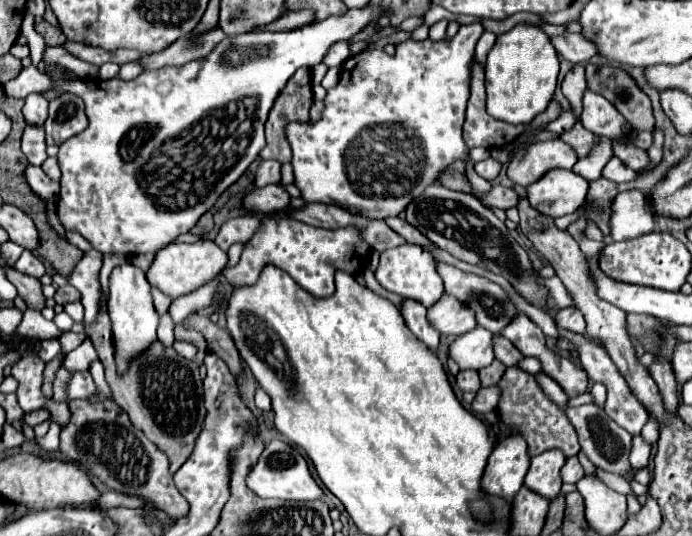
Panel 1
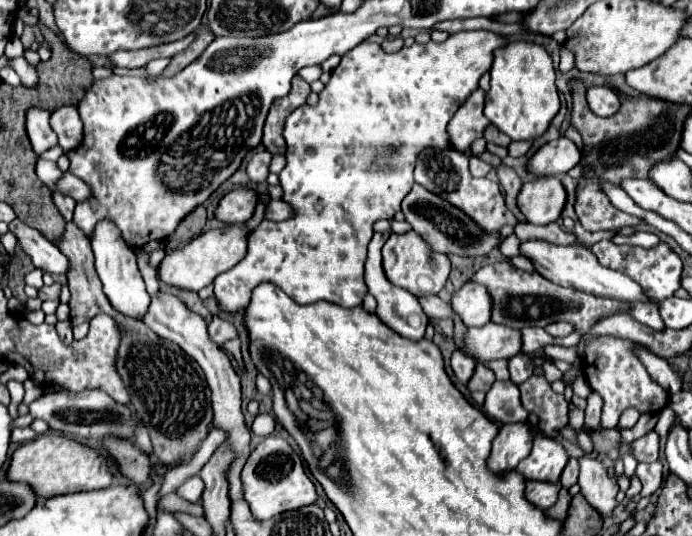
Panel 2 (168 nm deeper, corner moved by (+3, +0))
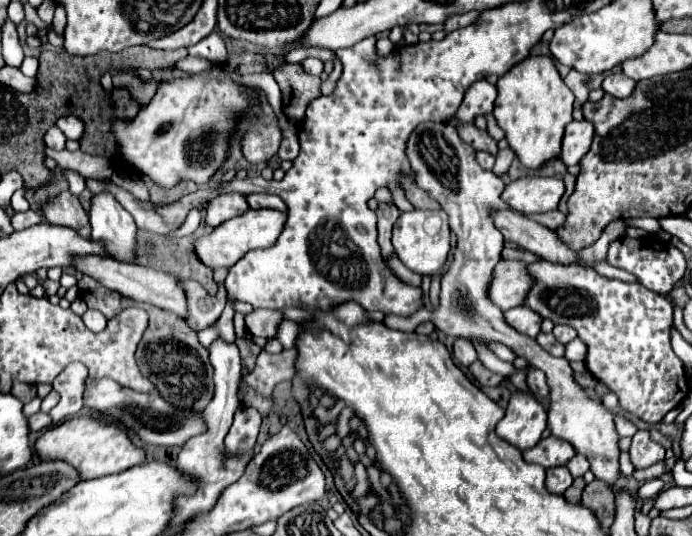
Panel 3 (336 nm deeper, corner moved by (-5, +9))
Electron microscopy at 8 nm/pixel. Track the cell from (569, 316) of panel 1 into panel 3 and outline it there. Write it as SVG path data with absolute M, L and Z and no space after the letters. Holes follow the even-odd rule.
M556 325L556 327L554 327L554 337L556 337L562 345L566 345L566 343L570 343L572 339L576 339L576 333L574 333L574 329L568 327L568 325Z

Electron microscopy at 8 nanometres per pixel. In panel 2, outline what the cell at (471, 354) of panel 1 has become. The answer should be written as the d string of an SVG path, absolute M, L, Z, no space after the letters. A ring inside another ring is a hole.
M488 322L480 328L468 328L462 342L462 352L476 362L510 358L520 352L520 332L502 324Z

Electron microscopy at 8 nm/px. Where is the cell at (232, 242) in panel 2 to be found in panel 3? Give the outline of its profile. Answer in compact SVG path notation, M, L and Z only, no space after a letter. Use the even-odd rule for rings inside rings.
M248 209L244 215L238 215L226 223L222 223L218 229L214 229L212 233L198 239L196 241L196 253L202 259L202 263L212 267L212 269L232 267L248 251L270 247L280 237L280 233L286 225L286 217L288 217L288 213L274 211L274 209L258 209L258 211Z

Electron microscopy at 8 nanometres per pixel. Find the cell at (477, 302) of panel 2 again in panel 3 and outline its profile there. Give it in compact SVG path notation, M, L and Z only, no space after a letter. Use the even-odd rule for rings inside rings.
M502 259L494 269L494 279L490 285L490 299L502 309L522 305L526 293L530 293L530 275L526 273L526 263L516 259Z

